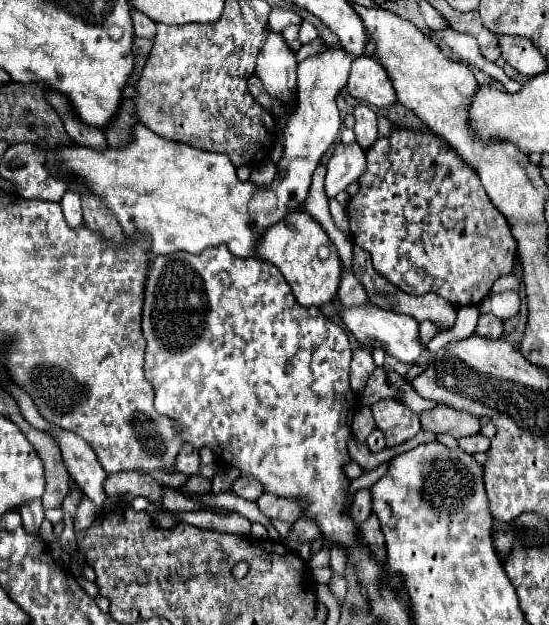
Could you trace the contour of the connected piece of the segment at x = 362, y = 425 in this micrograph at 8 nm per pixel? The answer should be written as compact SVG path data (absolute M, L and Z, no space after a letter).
M363 406L357 410L353 419L353 431L359 441L365 441L367 435L376 427L370 407Z

